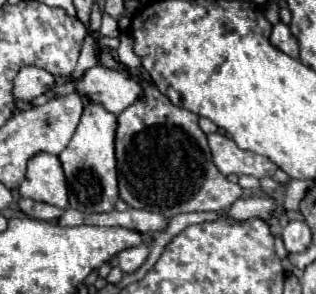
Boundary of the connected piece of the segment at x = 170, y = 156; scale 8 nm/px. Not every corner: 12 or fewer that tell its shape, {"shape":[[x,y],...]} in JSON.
{"shape":[[154,83],[118,119],[120,199],[162,213],[242,197],[198,115]]}

